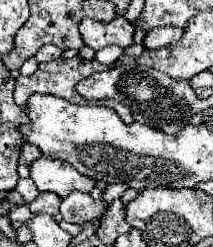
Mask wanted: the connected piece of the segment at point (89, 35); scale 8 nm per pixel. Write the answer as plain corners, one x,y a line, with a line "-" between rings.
117,16
109,24
103,24
93,18
83,18
79,24
79,30
81,30
83,42
93,50
101,50
111,44
127,48
133,44
133,32
135,32
133,24
127,22
127,18
123,16

